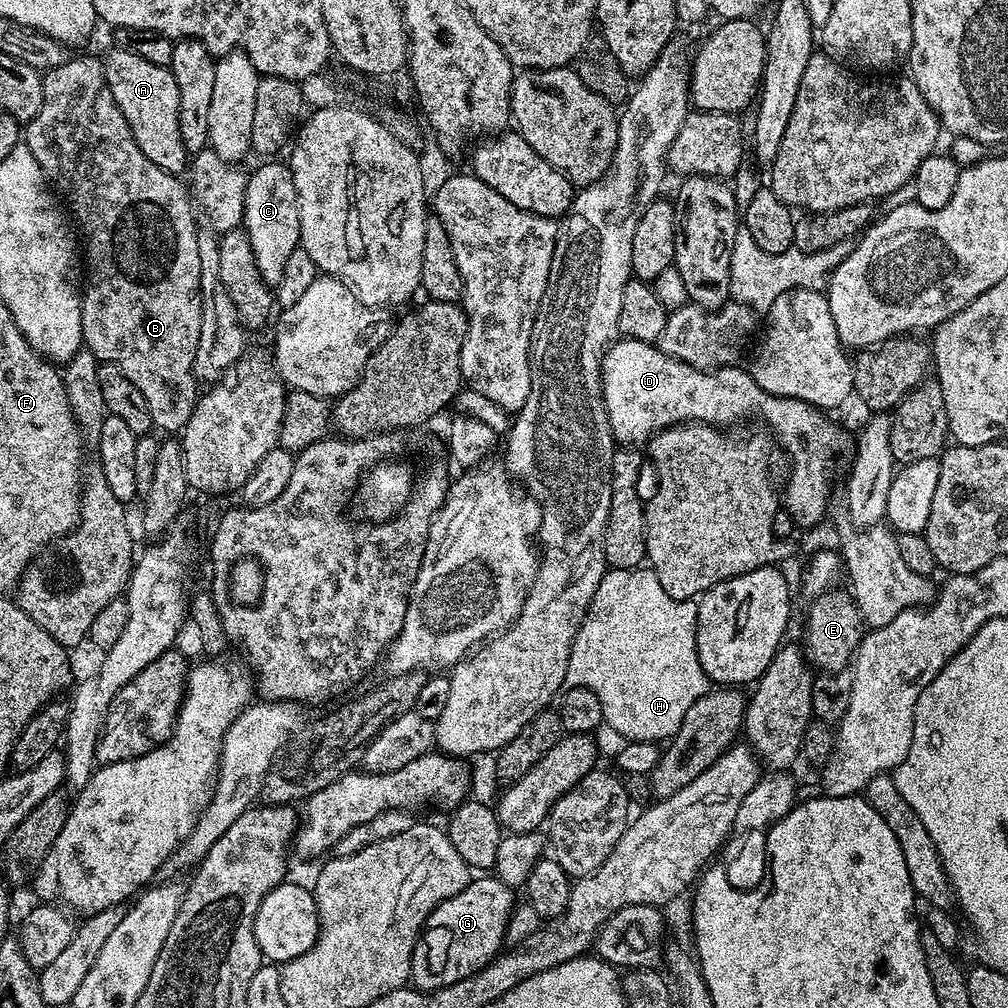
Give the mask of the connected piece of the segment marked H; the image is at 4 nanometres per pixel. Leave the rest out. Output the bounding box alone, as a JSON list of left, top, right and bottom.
[566,567,710,742]

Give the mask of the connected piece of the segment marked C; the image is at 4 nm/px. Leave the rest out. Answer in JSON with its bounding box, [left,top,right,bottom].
[243,162,300,286]

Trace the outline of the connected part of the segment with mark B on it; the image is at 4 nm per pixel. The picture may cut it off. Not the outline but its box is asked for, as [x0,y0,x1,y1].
[26,55,202,434]

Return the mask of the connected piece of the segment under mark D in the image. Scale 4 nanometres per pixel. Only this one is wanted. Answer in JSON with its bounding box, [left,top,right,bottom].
[602,338,844,529]

